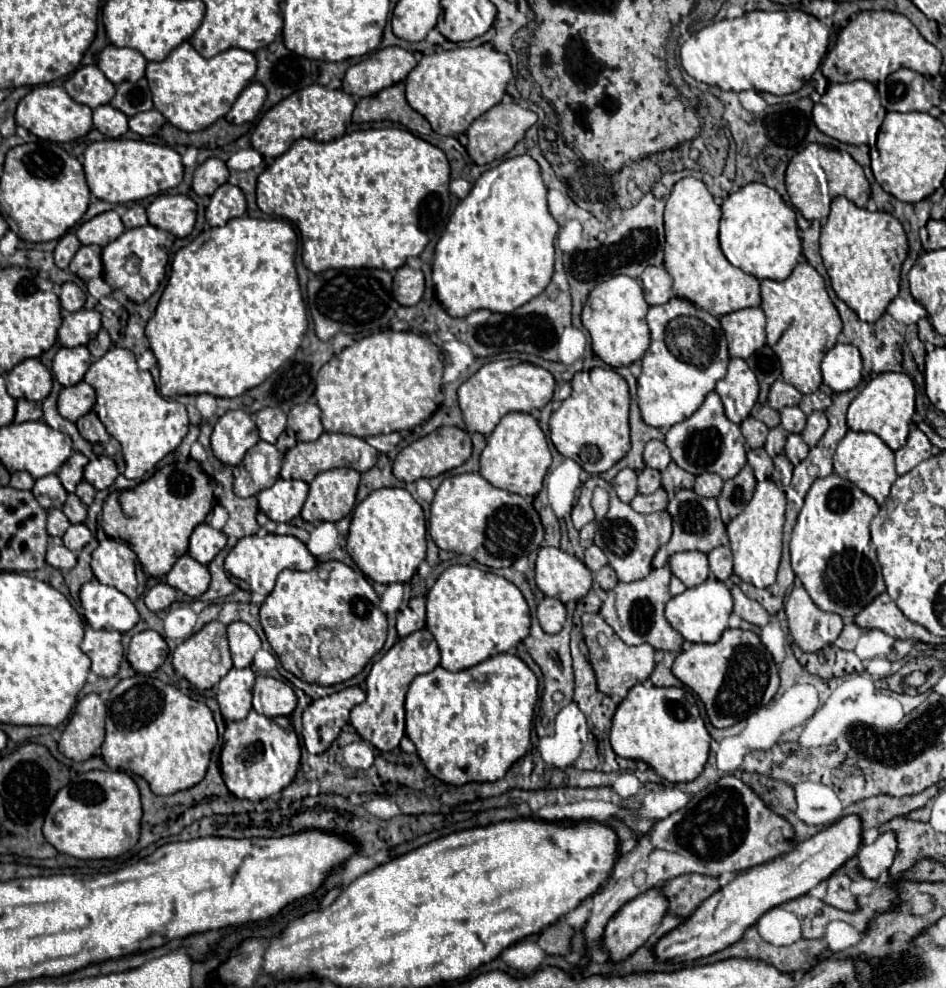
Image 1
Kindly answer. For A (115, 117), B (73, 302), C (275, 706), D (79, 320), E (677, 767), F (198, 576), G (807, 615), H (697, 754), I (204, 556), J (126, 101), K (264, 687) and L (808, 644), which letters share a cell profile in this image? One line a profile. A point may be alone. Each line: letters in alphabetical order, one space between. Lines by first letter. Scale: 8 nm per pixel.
A
B
C K
D
E H
F
G L
I
J

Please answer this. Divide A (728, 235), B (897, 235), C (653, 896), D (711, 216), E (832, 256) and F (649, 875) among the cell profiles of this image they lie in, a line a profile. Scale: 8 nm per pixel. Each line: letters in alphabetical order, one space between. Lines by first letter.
A
B E
C
D
F

